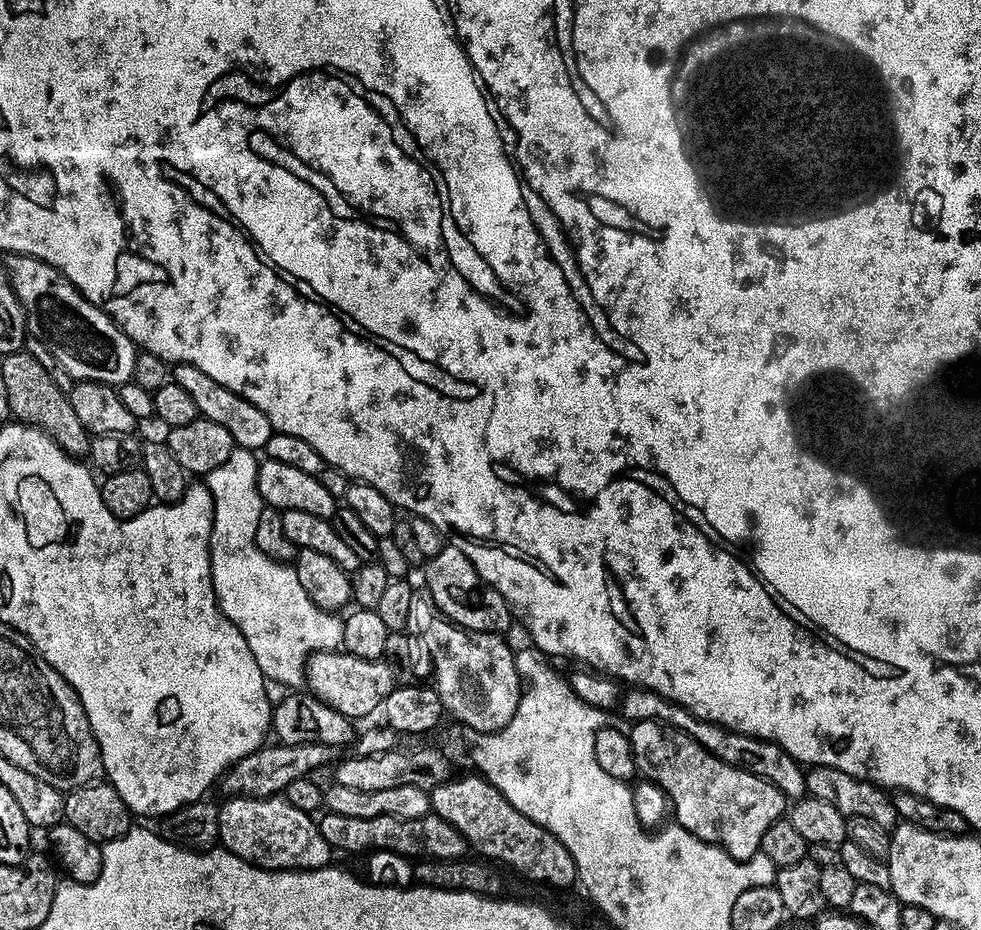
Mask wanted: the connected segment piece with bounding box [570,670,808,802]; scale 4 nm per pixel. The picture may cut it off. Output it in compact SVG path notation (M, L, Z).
M595 670L580 671L584 672L576 672L570 676L573 690L578 694L578 698L582 698L590 706L599 708L601 712L611 713L611 708L616 708L620 704L620 712L628 719L628 722L657 720L660 724L669 724L671 728L677 728L679 732L684 732L690 738L694 738L694 742L698 742L703 748L710 750L710 754L722 758L722 762L726 762L730 766L738 766L758 778L766 778L766 782L773 784L789 801L798 801L807 793L808 787L804 778L805 769L799 760L786 754L786 750L782 750L782 746L757 736L747 736L741 732L721 728L714 722L698 718L690 710L686 710L680 704L675 704L673 700L668 700L665 696L660 696L648 688L629 687L628 693L620 700L621 685L613 677L603 675Z

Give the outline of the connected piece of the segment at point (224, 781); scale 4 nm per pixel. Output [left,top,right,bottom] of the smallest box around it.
[218,744,338,798]

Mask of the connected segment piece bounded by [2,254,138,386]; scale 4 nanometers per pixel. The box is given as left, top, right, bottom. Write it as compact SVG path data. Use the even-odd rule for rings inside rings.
M8 254L3 259L3 271L7 272L12 289L16 291L16 296L24 308L24 315L28 322L27 335L43 342L46 350L50 350L50 354L58 358L58 362L70 373L73 381L93 380L113 386L127 384L131 381L138 349L132 339L104 313L103 308L91 304L59 270L38 258Z

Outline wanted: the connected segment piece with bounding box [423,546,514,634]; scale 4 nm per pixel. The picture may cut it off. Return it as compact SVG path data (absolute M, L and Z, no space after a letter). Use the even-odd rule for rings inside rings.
M445 546L438 550L438 554L427 557L425 564L428 565L424 568L423 587L430 594L430 598L434 598L436 607L449 620L469 628L472 632L507 633L507 628L514 621L512 607L506 602L506 598L502 598L502 594L482 587L480 575L474 570L470 558L462 554L462 550Z

